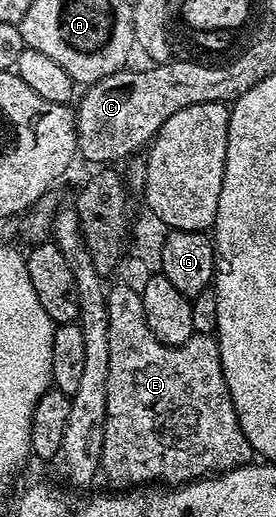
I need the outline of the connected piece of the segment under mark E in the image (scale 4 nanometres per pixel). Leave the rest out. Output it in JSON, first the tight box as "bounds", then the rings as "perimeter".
{"bounds":[100,285,254,487],"perimeter":[[[116,285],[107,290],[109,311],[109,345],[110,367],[109,379],[106,380],[106,415],[104,442],[100,457],[100,466],[103,476],[106,475],[113,481],[116,487],[148,487],[153,483],[159,483],[164,487],[179,487],[187,485],[189,481],[199,481],[209,475],[228,473],[231,469],[237,469],[243,465],[253,464],[254,454],[250,439],[242,431],[238,423],[238,415],[234,411],[234,403],[230,391],[226,387],[226,379],[222,371],[222,359],[220,358],[220,342],[212,335],[194,335],[185,345],[166,345],[154,339],[150,327],[146,323],[146,311],[142,311],[142,299],[139,292],[128,285]]]}

